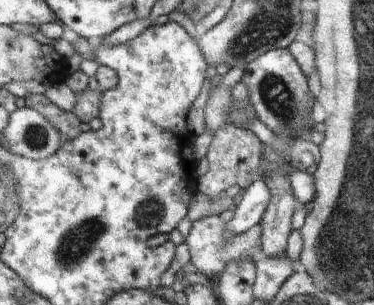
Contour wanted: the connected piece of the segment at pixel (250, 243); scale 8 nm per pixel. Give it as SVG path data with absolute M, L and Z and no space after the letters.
M219 215L206 216L202 220L192 222L192 227L188 236L186 236L185 242L189 246L189 252L191 256L191 262L197 268L197 272L204 274L210 280L215 281L219 274L222 274L222 270L232 262L232 260L238 260L238 258L251 258L253 263L257 263L265 256L262 254L262 240L260 240L260 228L258 226L252 226L248 228L246 232L238 234L238 238L232 238L232 240L226 240L224 238L224 228L226 228L228 222L222 222Z

